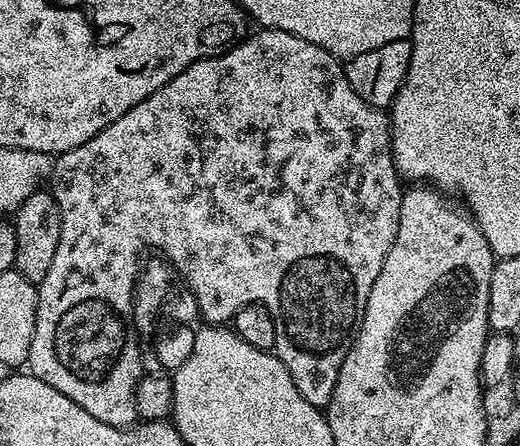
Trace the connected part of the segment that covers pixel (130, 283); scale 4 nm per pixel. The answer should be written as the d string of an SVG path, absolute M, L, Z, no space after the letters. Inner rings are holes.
M269 28L257 32L259 34L251 33L215 58L205 58L184 68L180 76L168 80L164 88L152 92L152 96L136 104L136 108L124 112L120 120L108 124L99 134L92 136L92 140L54 158L54 172L48 179L48 189L62 213L60 244L56 244L56 257L48 268L48 276L37 283L36 328L32 332L28 370L44 380L44 384L52 384L56 392L64 392L68 400L80 404L80 408L96 416L96 420L104 420L104 424L129 428L138 418L134 393L144 371L140 335L134 328L134 284L140 269L138 256L142 246L159 246L159 253L194 293L198 314L206 317L207 323L229 323L234 314L250 302L268 307L276 316L280 357L286 363L296 388L300 388L308 404L324 408L332 400L336 376L340 376L344 356L348 356L364 320L368 292L372 292L372 284L376 284L376 276L380 276L384 256L388 256L388 248L392 248L396 240L404 186L390 151L387 111L360 100L360 96L352 92L352 84L348 84L343 63L324 48L308 40L300 40L300 36L292 36L292 32Z

